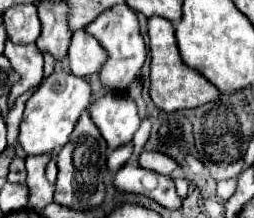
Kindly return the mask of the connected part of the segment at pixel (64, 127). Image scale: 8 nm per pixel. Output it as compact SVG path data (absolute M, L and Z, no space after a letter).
M55 70L51 76L47 76L41 86L33 92L33 96L25 104L21 130L19 130L19 144L25 150L27 156L53 156L63 144L67 144L69 134L73 132L75 120L79 114L89 106L89 84L71 72Z

